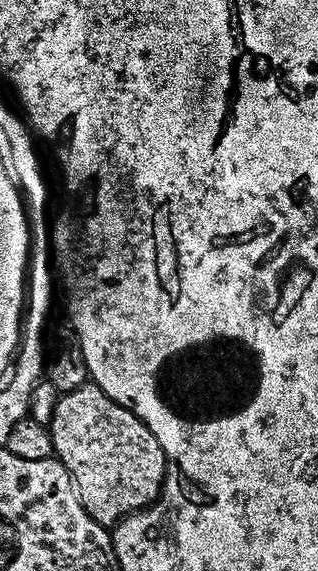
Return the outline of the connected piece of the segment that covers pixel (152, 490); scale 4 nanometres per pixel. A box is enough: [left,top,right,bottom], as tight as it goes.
[49,382,167,526]

